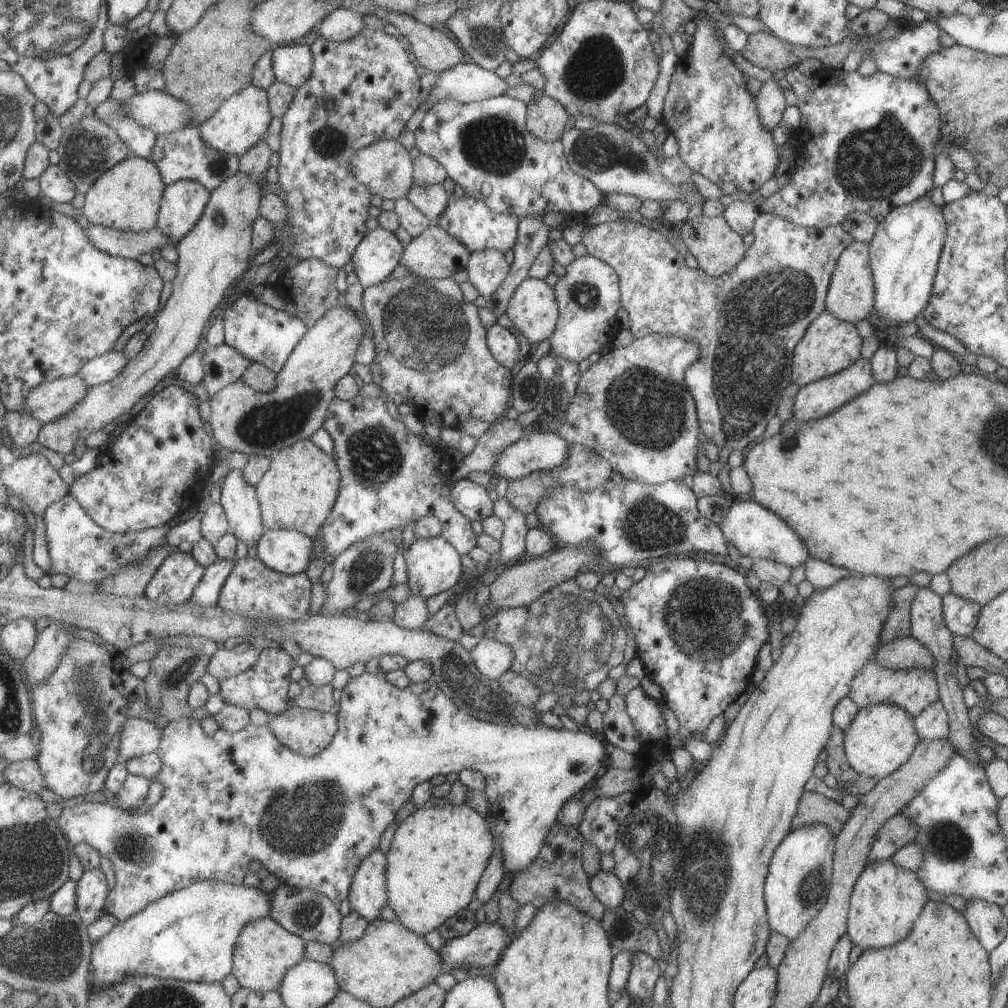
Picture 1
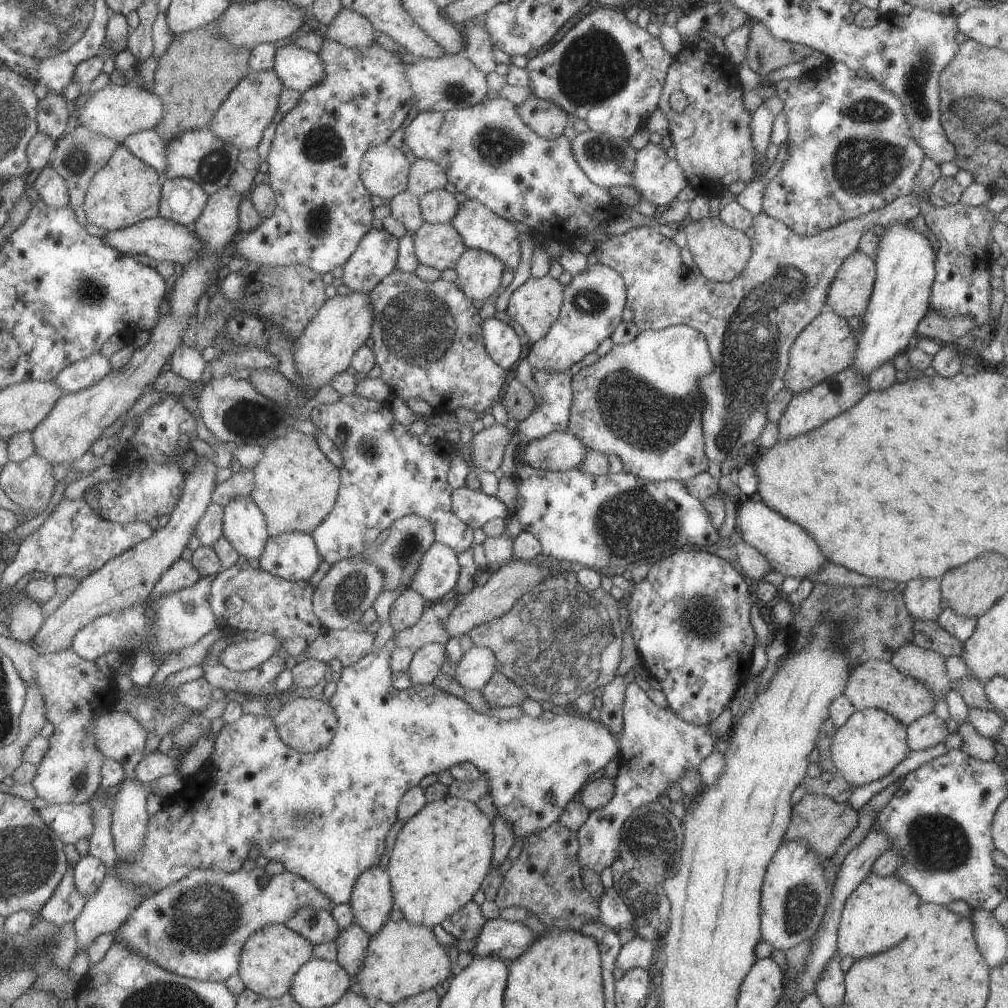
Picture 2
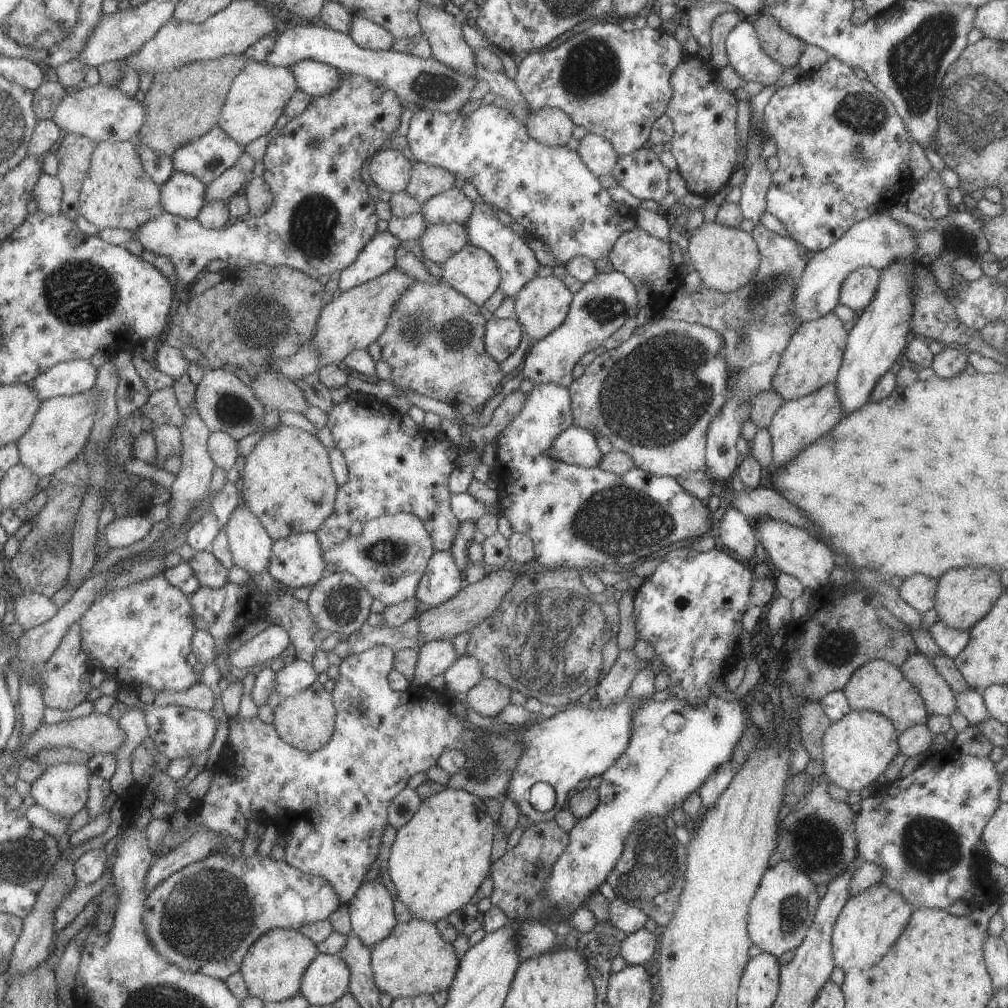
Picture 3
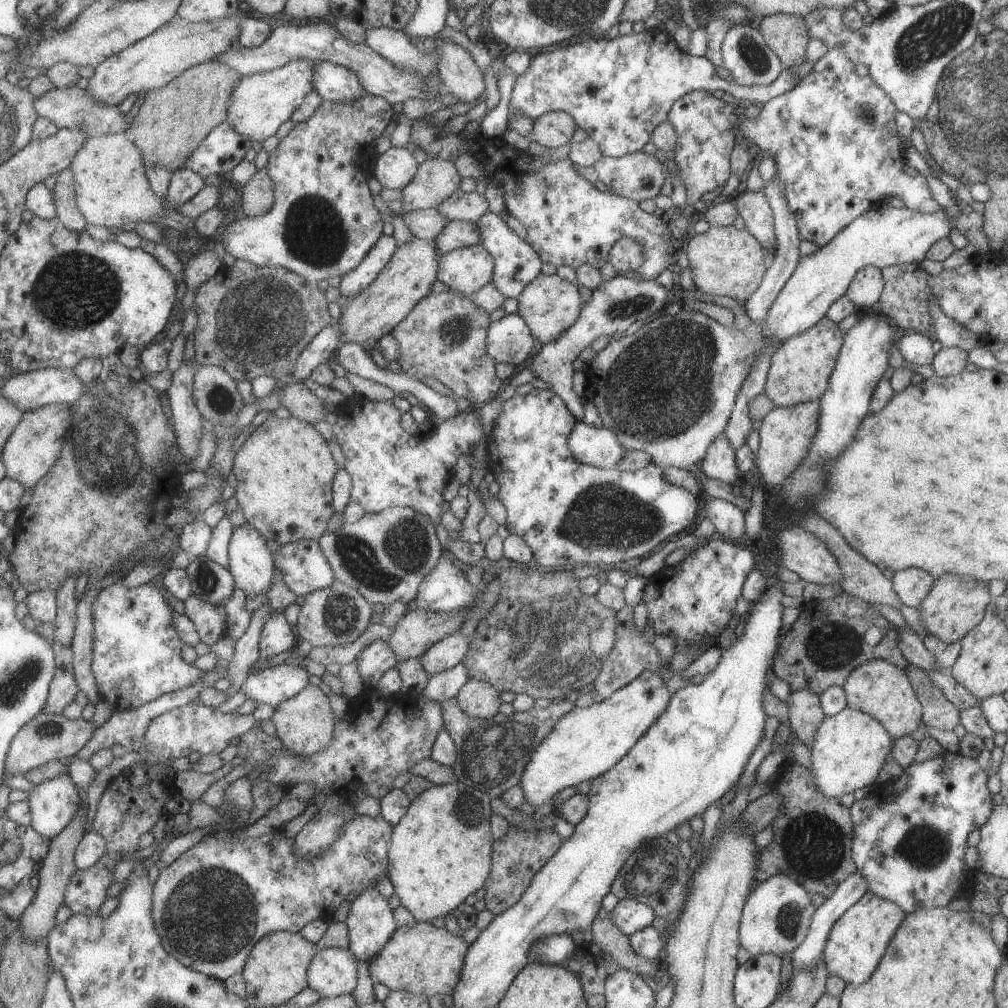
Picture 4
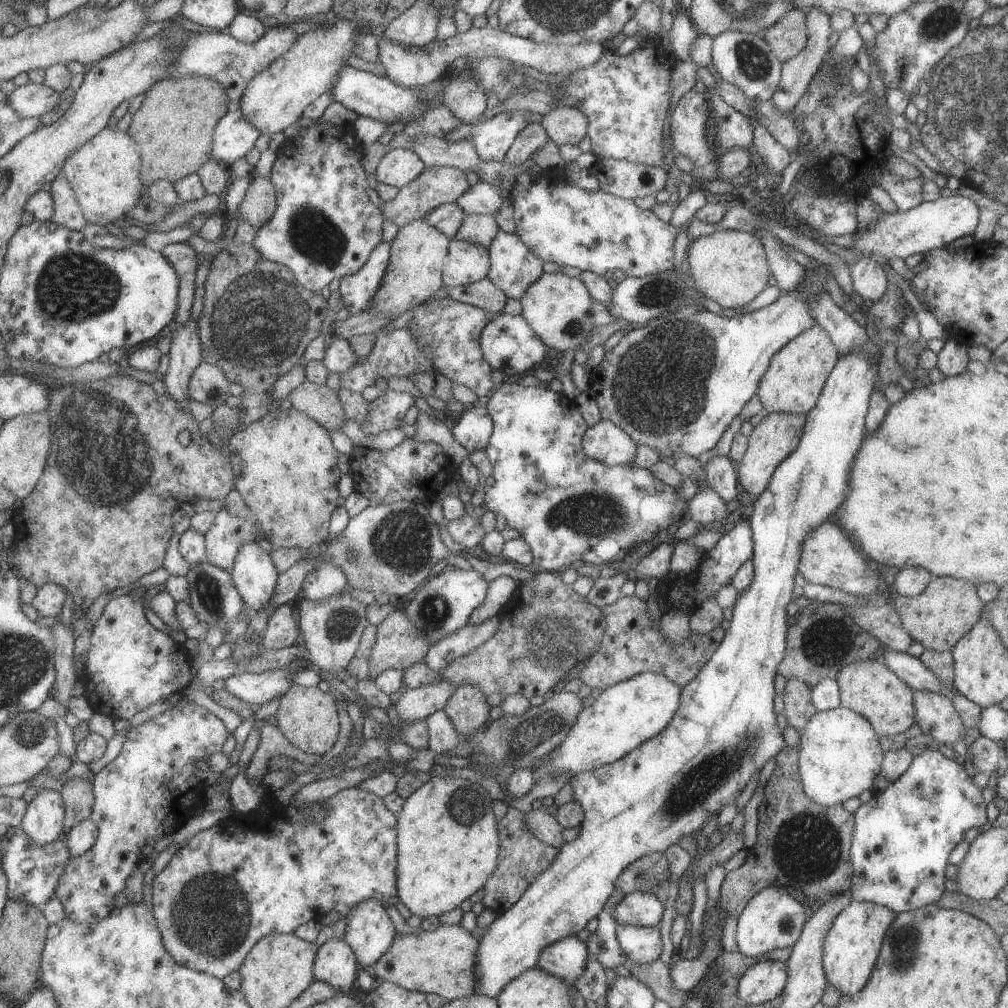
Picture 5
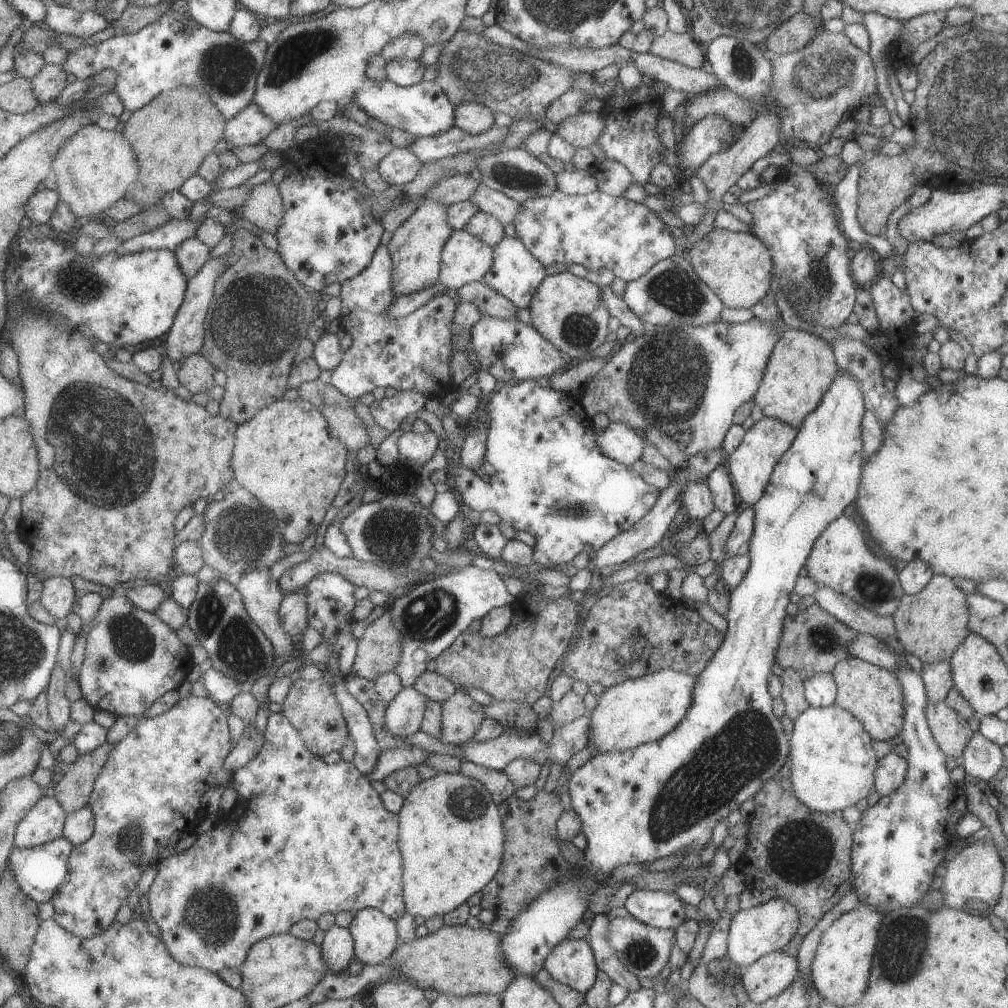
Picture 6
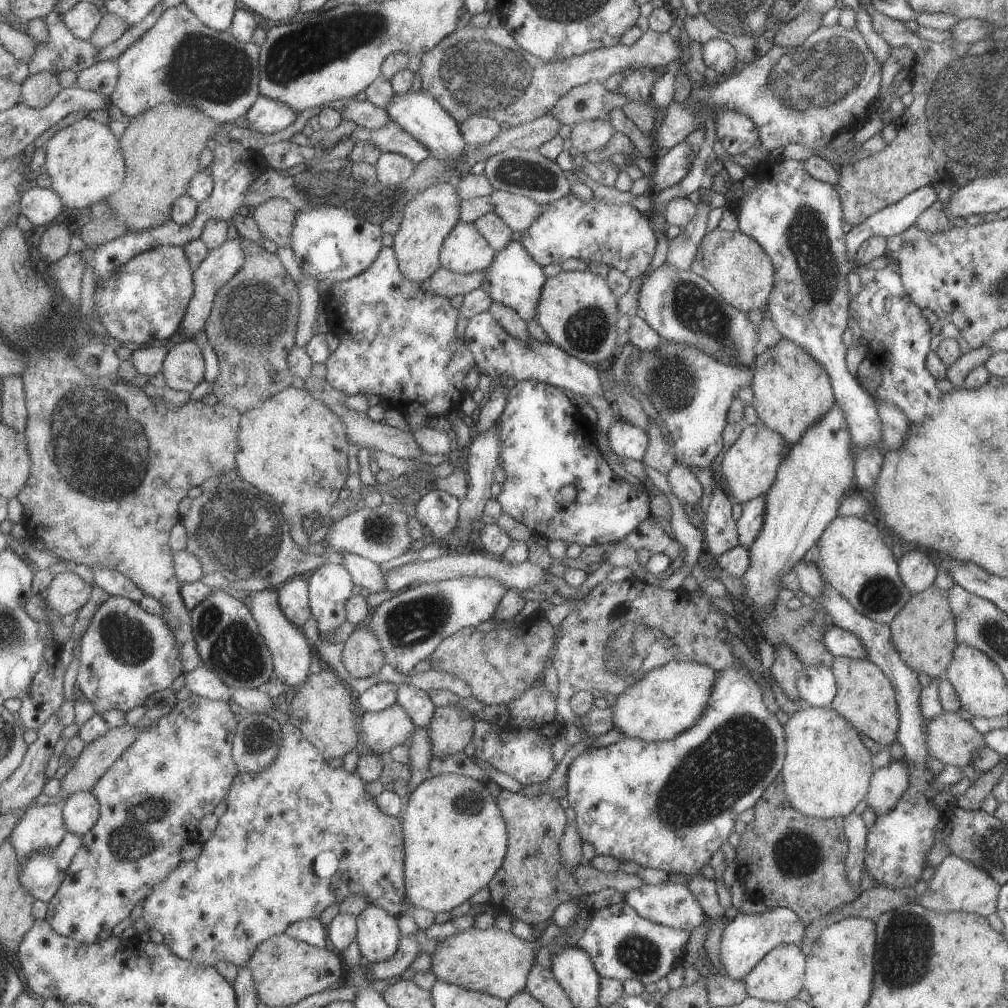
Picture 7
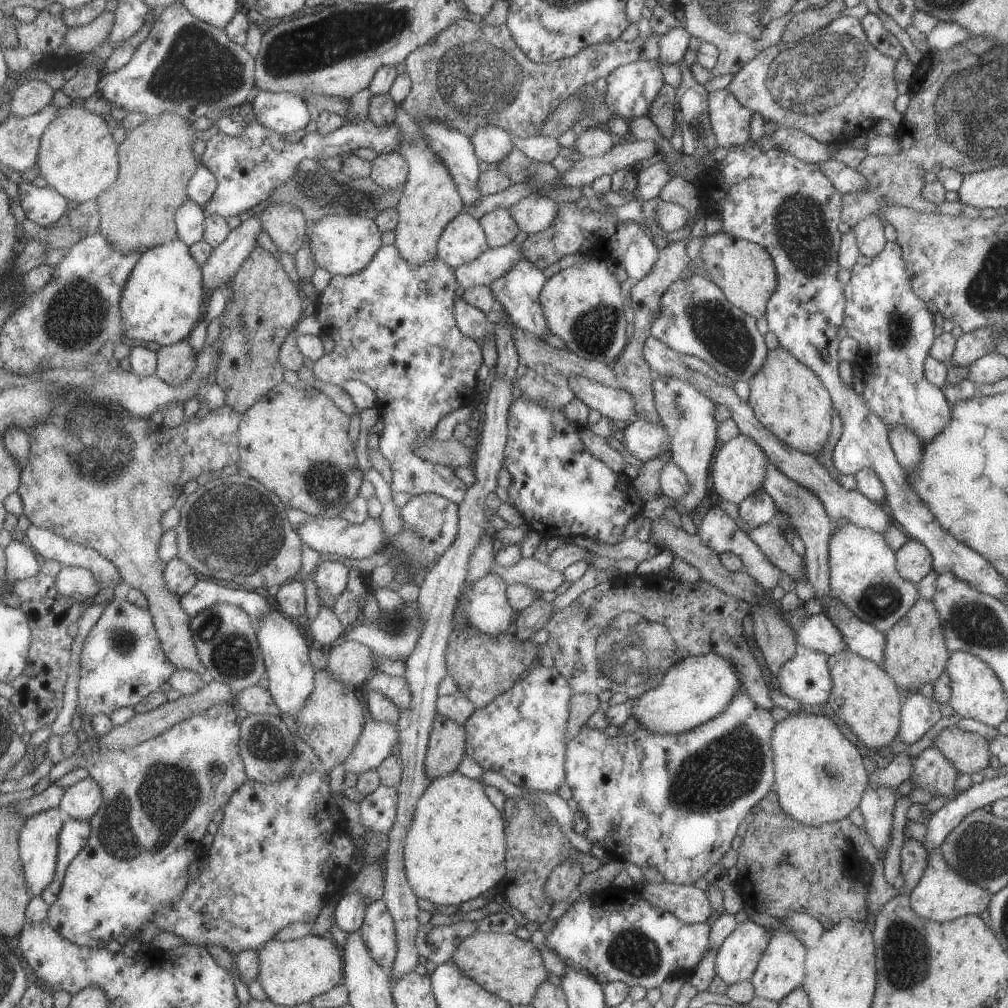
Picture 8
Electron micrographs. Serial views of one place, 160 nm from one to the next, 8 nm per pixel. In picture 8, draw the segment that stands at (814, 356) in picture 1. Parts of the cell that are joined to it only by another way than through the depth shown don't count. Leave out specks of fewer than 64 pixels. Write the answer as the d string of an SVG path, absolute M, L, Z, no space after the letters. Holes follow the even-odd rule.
M778 346L768 350L761 368L748 380L748 388L749 408L760 424L771 431L779 441L803 454L815 455L823 449L831 430L831 414L833 414L829 393L820 378L807 366L802 365L787 349Z

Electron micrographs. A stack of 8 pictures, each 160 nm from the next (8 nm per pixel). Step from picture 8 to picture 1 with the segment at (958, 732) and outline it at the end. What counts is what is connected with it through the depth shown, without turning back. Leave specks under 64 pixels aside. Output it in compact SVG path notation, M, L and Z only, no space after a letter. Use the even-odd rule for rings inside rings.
M911 636L883 643L875 651L873 660L883 668L893 670L917 667L931 669L934 665L927 647Z

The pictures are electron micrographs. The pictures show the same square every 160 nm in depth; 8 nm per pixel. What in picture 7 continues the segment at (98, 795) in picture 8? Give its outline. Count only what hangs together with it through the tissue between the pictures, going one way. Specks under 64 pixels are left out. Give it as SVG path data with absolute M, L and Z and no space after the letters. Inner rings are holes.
M92 791L78 792L64 800L61 806L68 832L82 837L94 829L102 811L99 799Z

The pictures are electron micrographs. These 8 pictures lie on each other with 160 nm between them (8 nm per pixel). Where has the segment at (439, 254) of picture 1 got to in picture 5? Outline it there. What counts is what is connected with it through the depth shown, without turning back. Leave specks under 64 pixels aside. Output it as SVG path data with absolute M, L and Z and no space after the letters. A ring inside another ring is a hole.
M465 215L454 238L488 248L498 230L492 215Z

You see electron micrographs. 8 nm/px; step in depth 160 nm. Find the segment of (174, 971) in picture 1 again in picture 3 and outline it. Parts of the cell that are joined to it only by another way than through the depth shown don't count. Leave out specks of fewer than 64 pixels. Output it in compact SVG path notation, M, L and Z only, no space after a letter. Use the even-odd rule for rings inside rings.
M255 850L253 856L229 859L226 855L208 855L182 868L164 880L146 900L146 934L154 947L171 964L192 973L201 973L224 981L241 969L250 946L266 930L298 929L300 926L327 919L340 905L333 887L321 877L303 874L285 861L274 861Z

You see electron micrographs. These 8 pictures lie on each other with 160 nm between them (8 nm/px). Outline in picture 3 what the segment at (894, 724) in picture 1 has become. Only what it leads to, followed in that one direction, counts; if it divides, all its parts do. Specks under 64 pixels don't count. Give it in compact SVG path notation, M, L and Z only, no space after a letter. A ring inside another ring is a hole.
M850 710L843 718L832 722L822 736L822 767L829 782L835 783L840 789L851 792L851 790L861 791L867 785L876 781L887 764L895 758L898 752L899 733L893 728L891 721L882 714L870 710Z

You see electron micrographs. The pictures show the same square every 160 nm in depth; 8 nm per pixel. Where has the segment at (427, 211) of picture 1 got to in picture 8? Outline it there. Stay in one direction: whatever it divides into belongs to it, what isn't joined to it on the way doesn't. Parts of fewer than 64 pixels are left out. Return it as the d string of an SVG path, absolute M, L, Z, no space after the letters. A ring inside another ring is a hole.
M533 192L520 198L507 210L518 229L528 235L545 230L554 221L556 204L553 200Z

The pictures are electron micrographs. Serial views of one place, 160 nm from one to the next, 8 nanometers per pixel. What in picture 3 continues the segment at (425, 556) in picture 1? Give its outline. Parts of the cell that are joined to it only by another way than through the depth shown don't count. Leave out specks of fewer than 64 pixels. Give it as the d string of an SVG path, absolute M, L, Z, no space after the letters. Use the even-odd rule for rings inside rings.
M433 551L433 554L427 561L425 570L417 583L414 597L418 602L426 606L436 607L438 604L445 602L448 598L455 596L464 585L463 573L456 567L454 558L450 551Z

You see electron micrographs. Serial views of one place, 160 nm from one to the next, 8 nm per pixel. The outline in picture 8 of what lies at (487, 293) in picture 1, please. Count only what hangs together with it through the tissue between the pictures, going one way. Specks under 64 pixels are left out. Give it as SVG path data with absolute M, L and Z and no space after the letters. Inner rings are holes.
M461 212L441 231L436 244L436 258L456 269L475 260L487 249L489 246L479 221Z

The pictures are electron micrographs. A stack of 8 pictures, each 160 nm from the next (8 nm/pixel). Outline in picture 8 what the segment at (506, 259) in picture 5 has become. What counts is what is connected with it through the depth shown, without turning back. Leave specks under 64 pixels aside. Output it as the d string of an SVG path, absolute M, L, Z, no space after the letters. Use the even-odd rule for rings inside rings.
M523 257L515 261L502 277L496 278L488 286L492 290L497 306L501 307L507 318L524 332L534 334L534 337L539 337L541 340L547 332L546 318L539 302L539 293L545 281L546 278L541 269Z

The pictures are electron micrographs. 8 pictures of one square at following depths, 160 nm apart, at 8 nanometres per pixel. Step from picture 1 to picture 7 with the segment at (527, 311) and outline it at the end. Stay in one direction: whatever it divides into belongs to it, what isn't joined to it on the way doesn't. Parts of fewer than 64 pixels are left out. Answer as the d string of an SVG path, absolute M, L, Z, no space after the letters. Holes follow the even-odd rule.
M588 270L560 271L546 278L538 298L534 319L547 335L549 342L563 349L569 356L588 365L598 366L598 362L617 354L615 330L617 300L607 287L605 280L594 276Z

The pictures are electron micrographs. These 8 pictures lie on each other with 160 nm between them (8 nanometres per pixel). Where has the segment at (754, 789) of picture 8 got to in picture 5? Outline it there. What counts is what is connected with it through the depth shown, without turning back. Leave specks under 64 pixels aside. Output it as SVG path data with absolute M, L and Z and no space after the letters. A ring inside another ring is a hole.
M855 349L851 352L838 356L835 361L831 372L827 375L825 384L817 397L815 406L806 412L806 421L803 425L803 432L800 436L799 442L795 450L791 451L777 466L771 475L767 488L759 495L757 500L753 503L753 512L750 516L749 526L752 532L753 546L752 546L752 563L754 568L754 575L751 584L742 592L737 594L737 598L732 607L732 618L729 621L729 628L724 632L724 637L721 639L719 646L711 655L711 658L703 665L703 668L680 690L679 702L677 710L673 713L671 720L667 726L663 728L660 733L642 742L627 754L624 754L619 760L615 762L599 766L592 771L583 771L576 774L574 777L569 778L569 783L573 790L574 800L579 803L581 810L583 810L583 820L578 826L579 832L577 836L566 843L559 846L558 854L555 860L543 869L528 885L527 890L519 897L517 902L514 902L507 910L501 914L496 915L495 920L486 926L482 932L482 936L478 940L478 947L475 951L474 958L474 989L473 994L483 995L484 997L491 997L495 999L500 993L500 990L512 979L515 978L520 972L528 968L536 966L538 953L545 946L550 945L552 942L559 939L576 935L579 930L583 929L585 924L595 918L599 911L606 904L606 900L615 889L613 881L621 874L621 871L631 864L637 858L645 856L646 854L654 853L655 851L663 852L670 844L676 843L682 836L693 835L695 832L702 830L706 821L713 814L718 814L722 806L732 803L738 796L749 778L753 776L756 770L761 770L763 765L771 757L777 756L786 748L786 744L782 735L782 730L777 727L775 721L775 714L773 714L773 678L776 674L776 666L781 662L783 655L786 654L786 632L787 614L785 613L785 606L789 604L791 599L791 592L795 588L793 577L798 572L796 566L800 561L800 548L802 547L802 540L806 534L819 526L829 514L836 512L837 507L843 502L843 499L848 495L849 485L849 471L850 464L853 462L855 453L859 450L859 445L865 436L866 428L864 425L864 418L868 411L868 398L873 392L874 385L876 384L876 375L878 374L878 365L874 360L866 355L866 352L861 349Z

